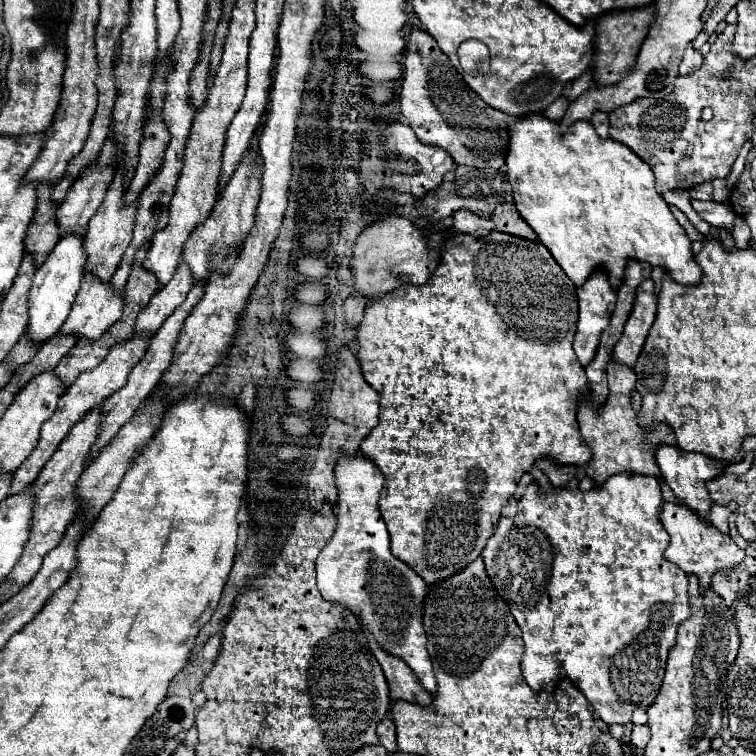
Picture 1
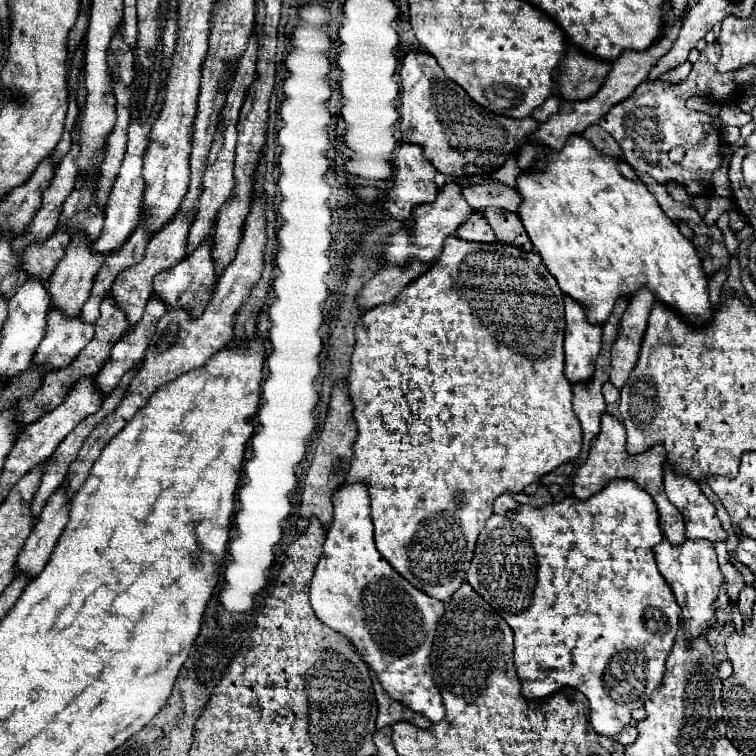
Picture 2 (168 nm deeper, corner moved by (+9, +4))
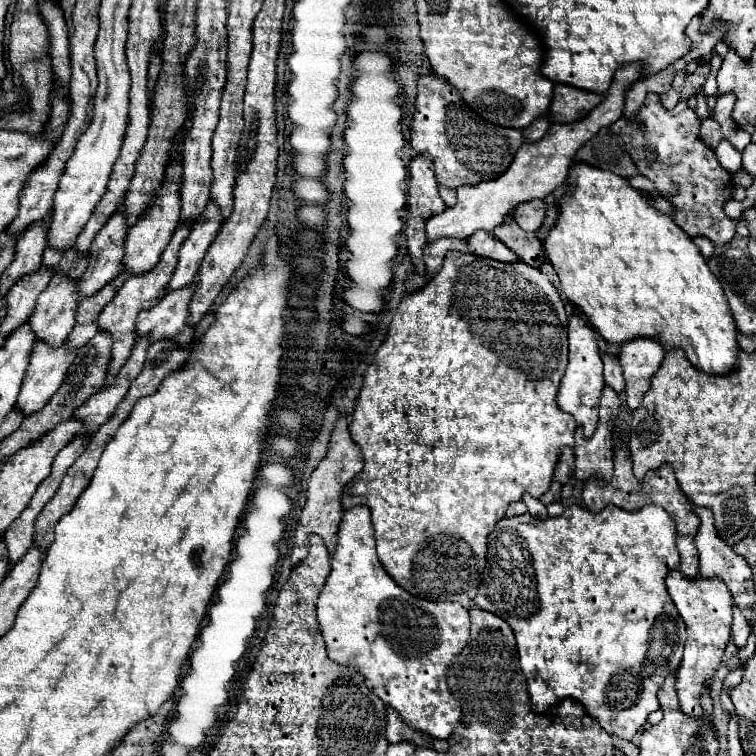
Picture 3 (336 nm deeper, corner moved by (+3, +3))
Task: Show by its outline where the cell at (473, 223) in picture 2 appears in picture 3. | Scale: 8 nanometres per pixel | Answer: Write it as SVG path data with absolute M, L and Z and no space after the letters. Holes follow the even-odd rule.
M478 230L468 238L468 250L476 256L492 258L498 262L518 262L518 256L512 250L508 250L508 246L500 244L490 232L484 230Z

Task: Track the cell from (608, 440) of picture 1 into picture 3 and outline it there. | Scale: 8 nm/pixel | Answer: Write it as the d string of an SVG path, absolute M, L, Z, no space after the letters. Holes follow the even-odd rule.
M616 450L616 456L614 456L614 476L610 480L610 484L600 484L600 480L590 480L586 482L584 486L584 492L582 492L582 498L584 498L584 504L590 512L600 512L604 510L606 506L618 506L622 510L628 510L628 512L636 512L648 504L656 504L656 506L662 506L670 516L672 520L676 522L676 528L678 528L678 550L680 550L680 574L684 574L686 578L696 578L698 576L698 550L696 550L696 544L694 544L694 536L698 532L698 526L700 526L700 520L698 516L694 514L692 510L692 504L690 500L686 498L686 494L680 490L676 478L674 478L674 470L670 466L662 466L658 470L652 470L646 474L644 482L638 482L632 474L632 460L630 460L630 452L626 450Z

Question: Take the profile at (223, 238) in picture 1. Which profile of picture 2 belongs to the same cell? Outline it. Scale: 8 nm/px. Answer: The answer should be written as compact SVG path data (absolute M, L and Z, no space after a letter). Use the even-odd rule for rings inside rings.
M210 235L202 243L202 247L194 249L194 253L190 257L184 257L168 271L158 273L158 277L154 279L154 297L166 301L170 307L184 307L194 317L200 317L204 307L208 305L208 301L216 289L216 281L218 281L218 275L214 269L214 259L212 259L212 241L214 241L214 237Z

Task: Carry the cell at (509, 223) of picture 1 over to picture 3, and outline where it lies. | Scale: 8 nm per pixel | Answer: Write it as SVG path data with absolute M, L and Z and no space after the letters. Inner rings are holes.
M508 220L504 226L498 226L492 234L510 250L514 250L518 258L528 266L540 268L544 264L544 250L538 238L532 232L524 232L514 220Z

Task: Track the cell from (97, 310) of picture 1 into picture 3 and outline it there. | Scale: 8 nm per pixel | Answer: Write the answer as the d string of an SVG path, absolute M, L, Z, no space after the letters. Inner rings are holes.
M44 342L36 344L32 350L32 358L28 364L28 374L24 376L24 386L20 388L20 398L16 400L16 410L24 416L34 414L52 398L52 394L60 388L68 366L72 364L76 352L66 346L50 348Z

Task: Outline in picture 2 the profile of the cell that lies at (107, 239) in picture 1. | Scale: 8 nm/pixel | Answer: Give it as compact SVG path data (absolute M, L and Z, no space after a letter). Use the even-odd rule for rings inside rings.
M74 233L70 247L66 249L66 257L62 257L62 261L58 261L54 273L50 275L48 289L50 289L50 295L52 295L52 305L58 305L70 317L78 315L82 305L90 297L94 277L96 277L98 269L104 265L104 259L106 259L106 255L94 251L90 241L86 241L86 237L82 237L82 233Z

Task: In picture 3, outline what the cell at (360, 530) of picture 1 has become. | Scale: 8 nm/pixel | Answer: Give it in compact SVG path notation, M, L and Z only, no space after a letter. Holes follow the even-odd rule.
M356 506L344 512L338 530L338 546L330 560L332 572L317 601L317 620L324 636L328 658L340 666L360 672L366 686L394 708L400 718L422 734L436 740L448 740L460 722L460 702L454 700L448 688L448 668L470 640L470 614L456 602L418 600L400 588L380 566L376 556L376 538L370 522L370 510Z

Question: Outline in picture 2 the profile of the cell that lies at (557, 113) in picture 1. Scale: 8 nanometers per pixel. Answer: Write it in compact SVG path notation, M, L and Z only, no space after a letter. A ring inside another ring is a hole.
M408 51L400 67L400 83L402 91L398 113L402 139L422 145L426 159L446 175L460 177L464 173L494 173L540 125L534 121L534 117L510 119L482 109L460 85L442 73L440 65L430 53Z

